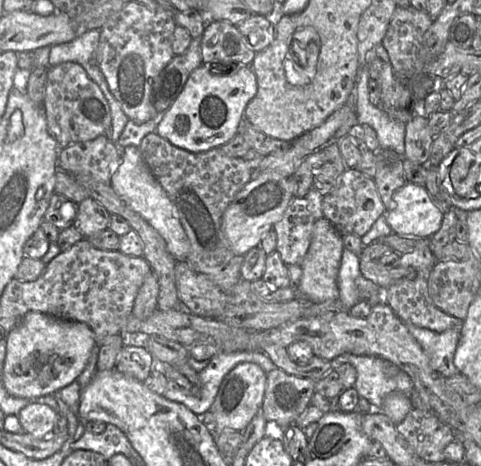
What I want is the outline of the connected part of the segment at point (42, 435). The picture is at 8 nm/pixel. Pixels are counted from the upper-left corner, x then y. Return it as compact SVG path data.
M31 402L17 415L23 428L23 433L35 439L45 440L53 434L58 413L48 405Z

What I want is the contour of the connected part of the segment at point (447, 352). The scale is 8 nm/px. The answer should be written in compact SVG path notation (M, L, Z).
M412 324L406 326L427 355L430 366L435 372L446 378L458 373L454 365L454 355L461 333L460 328L454 327L438 333Z

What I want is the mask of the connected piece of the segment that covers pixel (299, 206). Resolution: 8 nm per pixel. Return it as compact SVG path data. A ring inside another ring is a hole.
M293 198L273 231L277 236L276 252L288 265L301 266L312 241L315 218L305 198Z

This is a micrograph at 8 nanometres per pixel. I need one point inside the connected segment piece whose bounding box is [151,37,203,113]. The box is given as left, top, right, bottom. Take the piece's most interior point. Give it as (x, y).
(166, 87)

